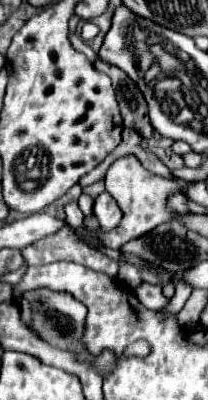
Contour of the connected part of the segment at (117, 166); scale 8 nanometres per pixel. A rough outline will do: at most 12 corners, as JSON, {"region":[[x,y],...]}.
{"region":[[135,155],[109,167],[107,191],[123,209],[115,233],[85,225],[111,249],[141,237],[175,211],[169,179],[149,173]]}

